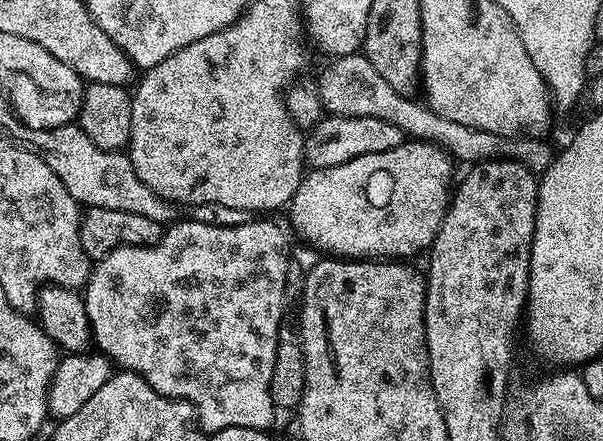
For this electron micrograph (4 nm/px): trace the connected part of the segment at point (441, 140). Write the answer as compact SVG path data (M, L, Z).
M362 54L338 57L317 80L319 97L324 109L337 116L353 118L385 118L385 122L393 122L403 131L404 137L413 140L427 140L446 148L452 161L463 166L478 164L480 160L516 160L521 162L530 172L542 174L549 170L555 159L556 149L551 149L543 141L531 134L517 136L498 136L485 130L477 130L473 126L461 126L461 122L453 122L453 118L445 118L428 108L426 103L419 104L410 95L393 90L377 70L373 70L373 62L369 62Z

